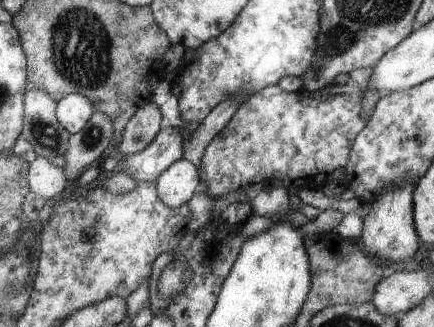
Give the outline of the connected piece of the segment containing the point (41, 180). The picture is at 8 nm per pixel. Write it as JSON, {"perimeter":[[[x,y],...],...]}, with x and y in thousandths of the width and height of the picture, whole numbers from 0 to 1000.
{"perimeter":[[[85,477],[65,511],[69,584],[104,612],[122,609],[127,596],[136,596],[154,572],[154,554],[150,520],[122,505],[108,483]]]}

